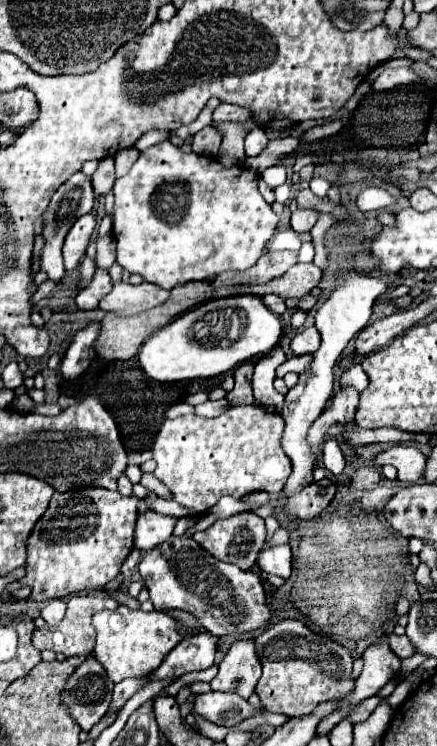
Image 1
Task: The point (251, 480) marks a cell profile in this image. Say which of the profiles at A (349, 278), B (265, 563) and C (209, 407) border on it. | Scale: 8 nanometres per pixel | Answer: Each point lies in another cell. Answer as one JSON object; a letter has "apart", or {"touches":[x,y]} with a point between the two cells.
{"A":{"touches":[284,452]},"B":"apart","C":{"touches":[212,417]}}

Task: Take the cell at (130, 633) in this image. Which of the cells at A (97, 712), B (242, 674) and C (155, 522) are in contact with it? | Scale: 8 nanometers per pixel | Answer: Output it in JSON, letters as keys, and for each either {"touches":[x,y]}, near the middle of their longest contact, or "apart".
{"A":{"touches":[104,669]},"B":"apart","C":"apart"}

